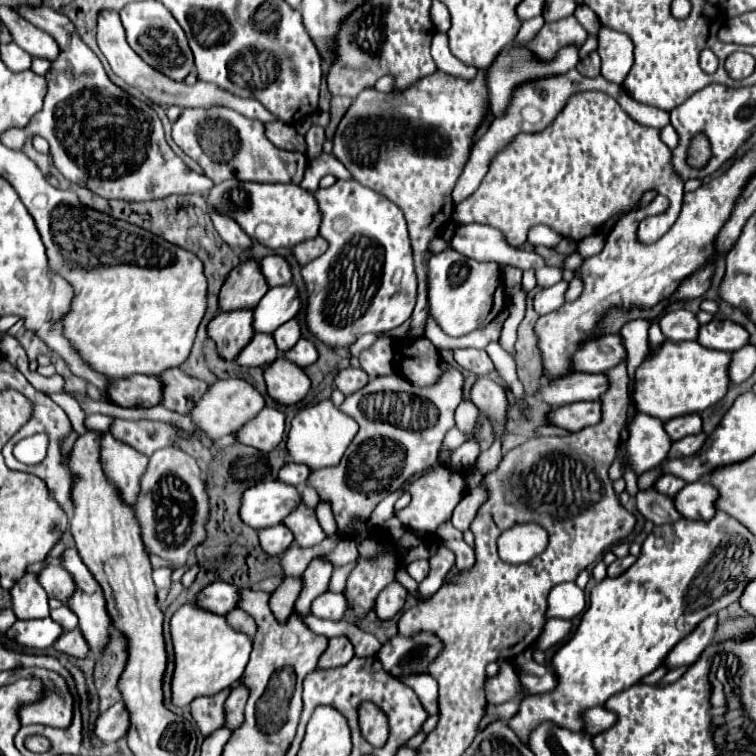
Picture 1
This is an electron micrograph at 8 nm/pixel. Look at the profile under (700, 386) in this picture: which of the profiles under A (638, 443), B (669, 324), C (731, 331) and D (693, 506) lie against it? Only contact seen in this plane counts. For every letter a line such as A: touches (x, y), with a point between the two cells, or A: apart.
A: touches (651, 415)
B: touches (680, 341)
C: touches (711, 348)
D: apart

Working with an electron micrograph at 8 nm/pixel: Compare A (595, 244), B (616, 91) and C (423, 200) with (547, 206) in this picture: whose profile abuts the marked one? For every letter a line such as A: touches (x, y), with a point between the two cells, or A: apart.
A: touches (588, 236)
B: touches (627, 112)
C: touches (452, 211)

